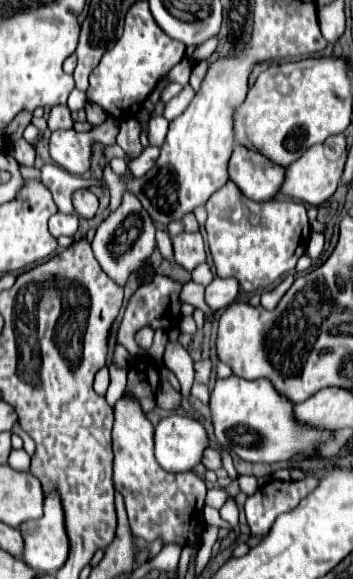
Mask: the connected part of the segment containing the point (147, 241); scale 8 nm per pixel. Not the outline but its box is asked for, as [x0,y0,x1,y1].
[91,193,155,287]

